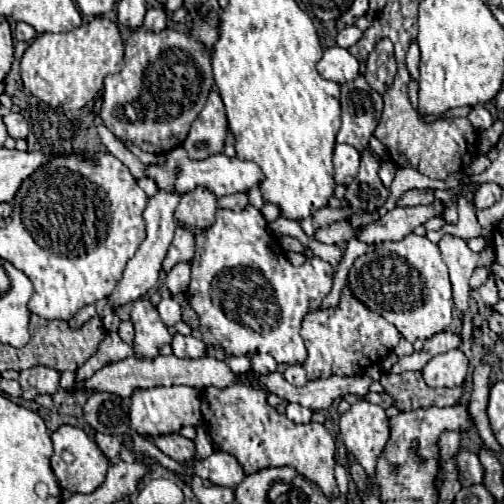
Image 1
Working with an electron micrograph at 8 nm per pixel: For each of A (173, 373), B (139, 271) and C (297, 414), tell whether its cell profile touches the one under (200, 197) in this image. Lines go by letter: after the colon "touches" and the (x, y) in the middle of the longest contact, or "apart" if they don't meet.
A: apart
B: touches (175, 209)
C: apart

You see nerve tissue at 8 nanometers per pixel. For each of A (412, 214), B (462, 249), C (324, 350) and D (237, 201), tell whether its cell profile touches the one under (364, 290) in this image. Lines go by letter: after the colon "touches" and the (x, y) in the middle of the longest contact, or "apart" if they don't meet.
A: touches (394, 240)
B: touches (448, 272)
C: touches (373, 311)
D: apart

